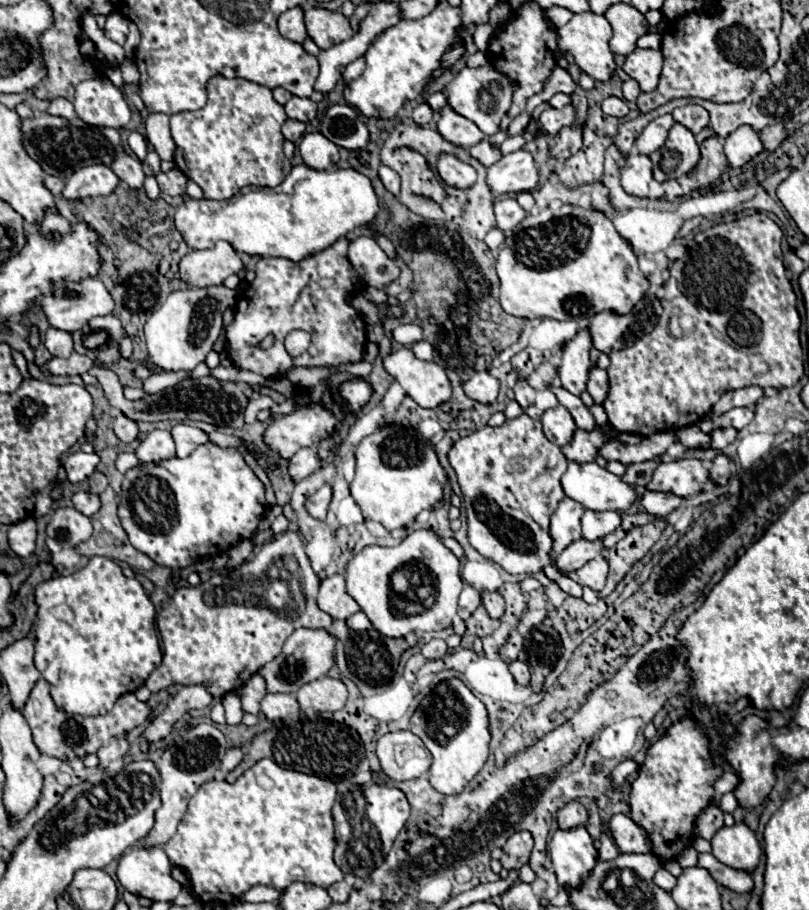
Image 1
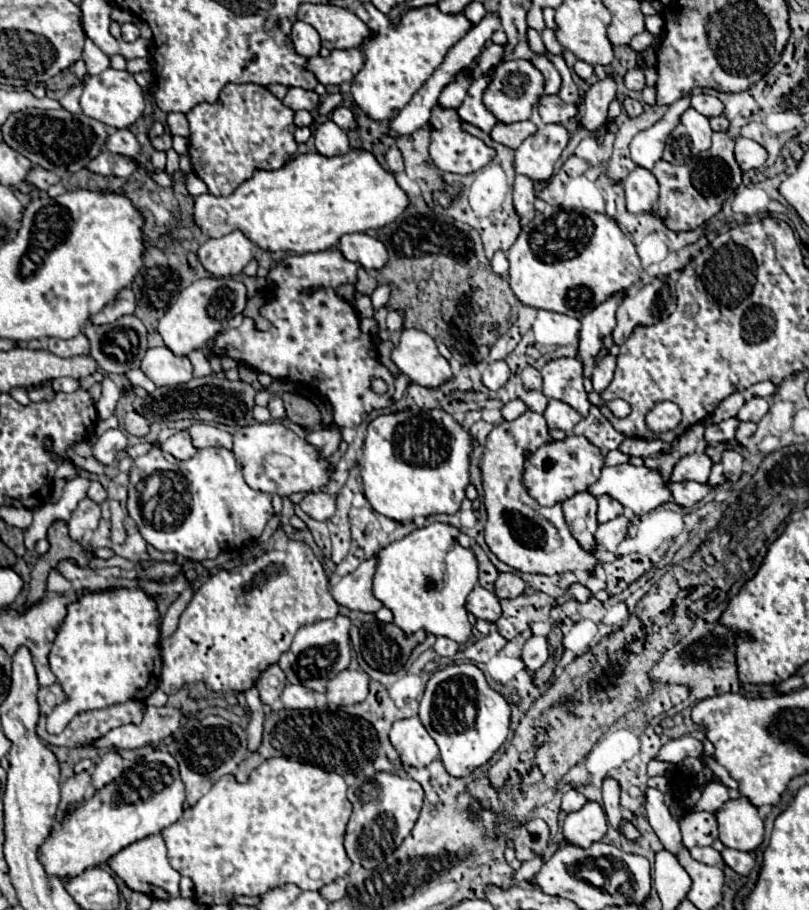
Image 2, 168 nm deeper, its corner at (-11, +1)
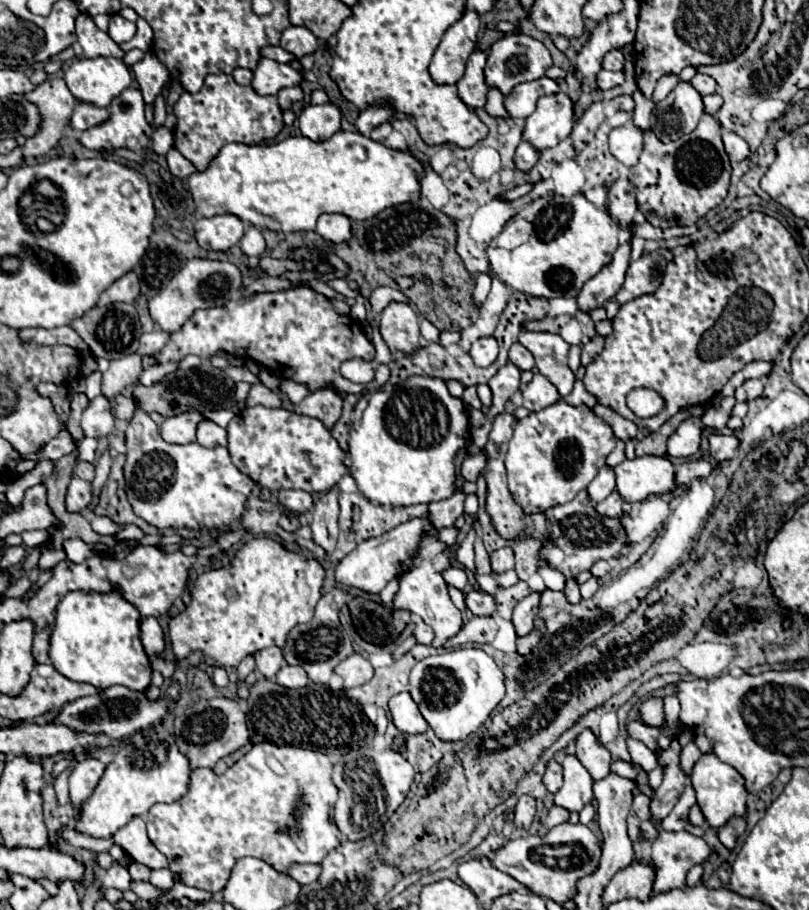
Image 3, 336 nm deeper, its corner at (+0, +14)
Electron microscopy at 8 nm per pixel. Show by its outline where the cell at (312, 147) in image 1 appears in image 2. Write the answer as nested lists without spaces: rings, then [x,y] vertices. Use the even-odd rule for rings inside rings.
[[[333,121],[323,123],[317,131],[315,131],[315,147],[321,155],[325,157],[337,157],[337,155],[345,155],[349,151],[349,139],[347,133],[343,129],[339,129]]]

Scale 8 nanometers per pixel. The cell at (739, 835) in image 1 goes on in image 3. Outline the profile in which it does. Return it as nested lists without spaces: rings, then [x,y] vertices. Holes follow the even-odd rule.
[[[708,752],[708,754],[700,756],[700,760],[692,768],[690,780],[692,780],[692,788],[696,792],[696,802],[698,802],[700,810],[704,812],[706,822],[710,826],[720,828],[728,822],[728,818],[746,814],[748,792],[746,792],[746,786],[744,786],[744,778],[732,766],[720,762],[714,752]]]

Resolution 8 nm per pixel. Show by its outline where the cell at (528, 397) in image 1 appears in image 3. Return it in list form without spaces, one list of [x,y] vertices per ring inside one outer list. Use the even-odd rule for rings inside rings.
[[[520,342],[512,344],[512,348],[510,348],[510,362],[516,364],[520,370],[532,370],[534,368],[532,354]]]

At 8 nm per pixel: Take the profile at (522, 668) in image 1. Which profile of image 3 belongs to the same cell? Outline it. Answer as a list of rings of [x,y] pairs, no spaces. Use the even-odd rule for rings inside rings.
[[[530,592],[526,598],[522,598],[512,614],[512,624],[516,628],[518,636],[526,636],[532,630],[532,622],[538,614],[540,606],[540,592]]]

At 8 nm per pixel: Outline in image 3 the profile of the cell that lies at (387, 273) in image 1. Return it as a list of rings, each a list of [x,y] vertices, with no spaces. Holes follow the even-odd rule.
[[[322,214],[316,232],[330,242],[350,240],[350,218],[344,214]]]

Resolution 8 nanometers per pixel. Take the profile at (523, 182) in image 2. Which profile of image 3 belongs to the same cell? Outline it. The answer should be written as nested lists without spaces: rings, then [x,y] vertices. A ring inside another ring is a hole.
[[[520,142],[514,162],[520,170],[530,170],[538,162],[538,158],[540,158],[540,150],[532,150],[532,146],[528,146],[528,142]]]

